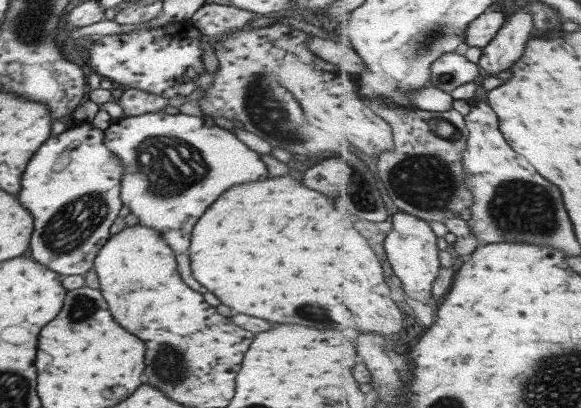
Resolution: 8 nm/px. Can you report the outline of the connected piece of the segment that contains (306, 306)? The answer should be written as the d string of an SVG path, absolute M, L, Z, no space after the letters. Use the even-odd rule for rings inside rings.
M279 176L279 178L267 178L261 182L253 182L253 184L241 184L235 186L227 192L223 192L201 216L201 220L193 225L190 234L189 243L189 268L193 278L199 282L201 286L205 286L211 294L215 294L219 298L221 304L225 304L227 308L239 312L239 314L247 314L247 316L255 316L255 318L263 318L269 322L277 322L277 324L303 324L303 326L313 326L313 328L353 328L359 332L377 332L383 336L392 337L403 330L403 305L391 300L391 288L387 286L387 280L383 276L383 266L377 258L377 254L373 252L373 248L369 246L369 242L365 242L365 238L353 228L353 220L347 212L347 216L341 216L341 212L333 210L331 200L327 200L325 196L321 196L319 192L313 192L309 188L303 188L297 180L293 180L291 176Z

